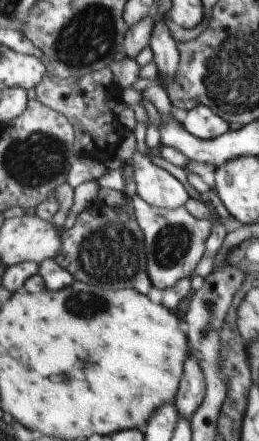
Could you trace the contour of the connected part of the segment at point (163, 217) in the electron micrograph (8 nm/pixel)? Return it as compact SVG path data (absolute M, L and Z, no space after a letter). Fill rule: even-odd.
M138 194L132 199L138 225L145 239L148 275L156 289L165 290L184 278L190 278L206 251L206 239L212 229L210 220L199 220L188 213L185 206L176 209L153 206Z

